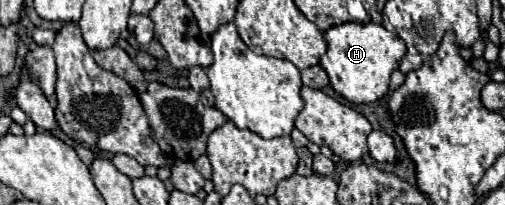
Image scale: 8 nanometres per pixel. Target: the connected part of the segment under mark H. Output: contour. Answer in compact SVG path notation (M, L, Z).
M350 21L330 27L324 33L324 39L328 43L328 61L320 63L330 77L332 89L340 97L344 97L350 103L374 103L388 93L390 75L394 69L398 69L402 57L406 55L406 43L398 35L386 31L378 23Z

